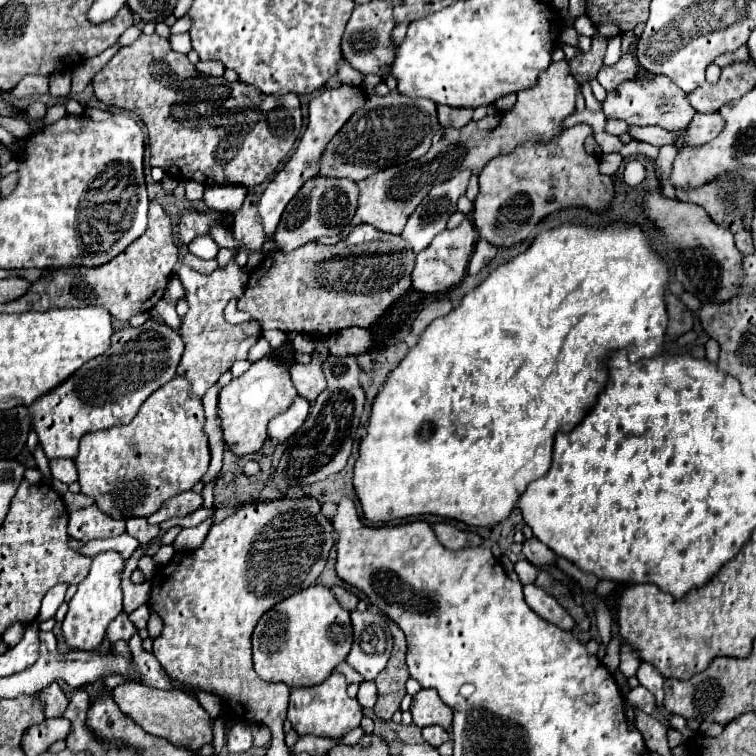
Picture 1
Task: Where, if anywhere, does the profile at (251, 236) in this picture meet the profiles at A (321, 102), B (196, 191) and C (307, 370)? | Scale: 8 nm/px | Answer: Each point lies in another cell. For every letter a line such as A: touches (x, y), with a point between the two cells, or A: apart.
A: touches (260, 221)
B: apart
C: apart

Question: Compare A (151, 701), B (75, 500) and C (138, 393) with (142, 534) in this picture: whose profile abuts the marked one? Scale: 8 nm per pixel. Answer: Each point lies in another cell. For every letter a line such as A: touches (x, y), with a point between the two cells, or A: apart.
A: apart
B: apart
C: apart

